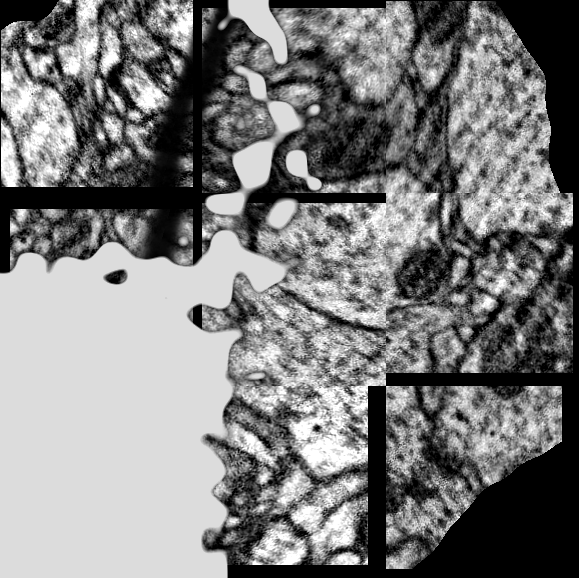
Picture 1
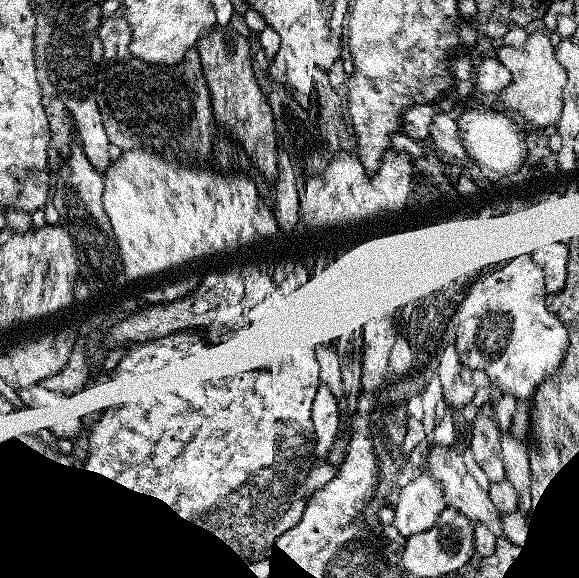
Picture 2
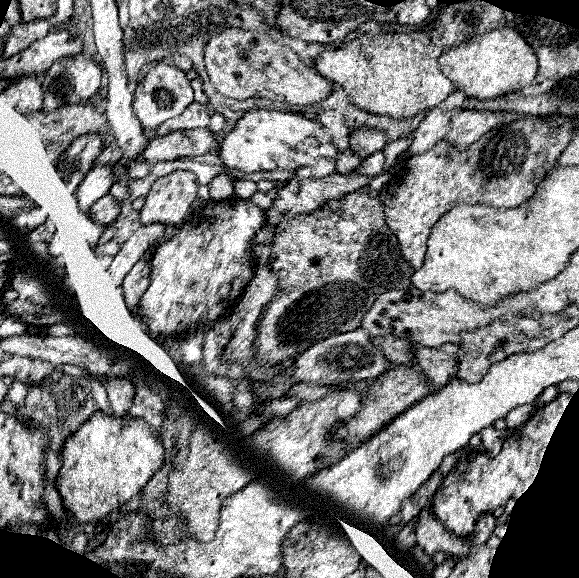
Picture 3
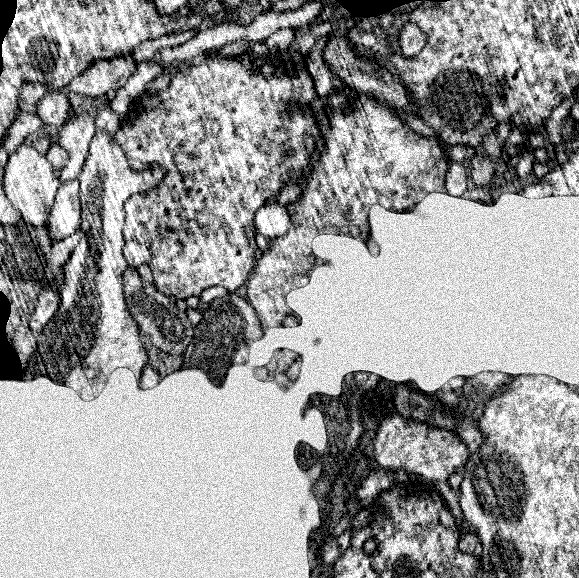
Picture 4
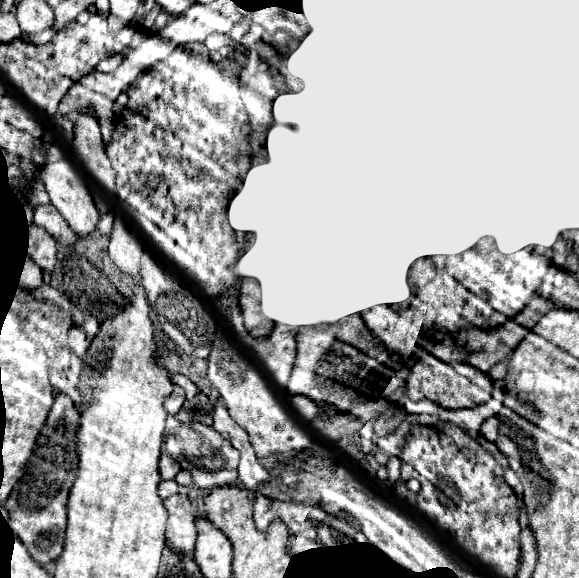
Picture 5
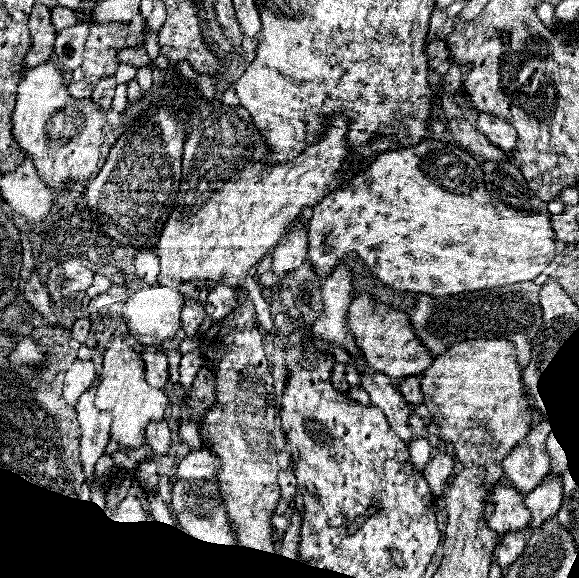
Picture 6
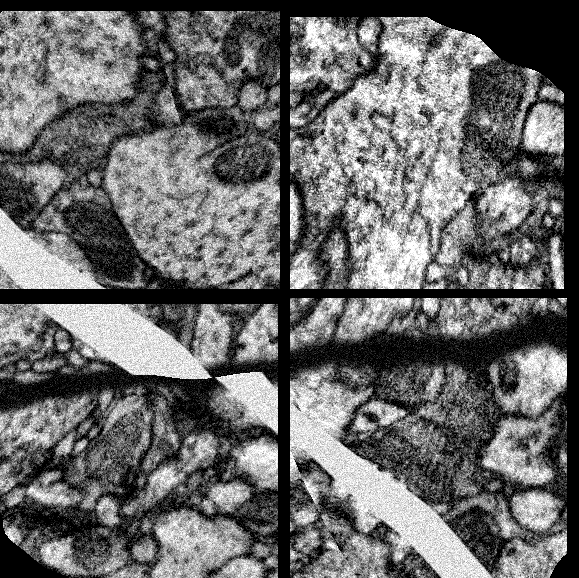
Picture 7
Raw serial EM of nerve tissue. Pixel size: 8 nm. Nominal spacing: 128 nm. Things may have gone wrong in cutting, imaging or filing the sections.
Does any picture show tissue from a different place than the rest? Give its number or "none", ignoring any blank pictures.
3

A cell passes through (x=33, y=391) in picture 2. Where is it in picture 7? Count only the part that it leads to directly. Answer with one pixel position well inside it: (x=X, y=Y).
(x=368, y=30)

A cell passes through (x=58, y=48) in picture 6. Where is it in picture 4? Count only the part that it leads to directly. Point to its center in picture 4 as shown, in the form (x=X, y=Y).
(x=65, y=216)

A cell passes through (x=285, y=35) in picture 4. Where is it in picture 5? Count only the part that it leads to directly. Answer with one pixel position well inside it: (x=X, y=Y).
(x=99, y=93)

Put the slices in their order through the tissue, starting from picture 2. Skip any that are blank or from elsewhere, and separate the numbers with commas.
2, 6, 7, 1, 5, 4

